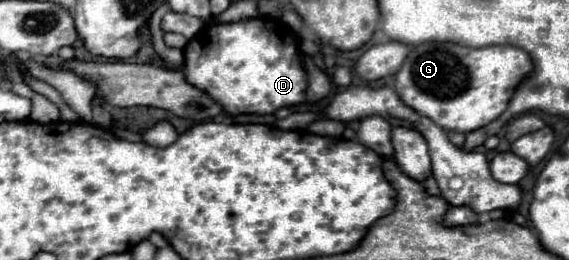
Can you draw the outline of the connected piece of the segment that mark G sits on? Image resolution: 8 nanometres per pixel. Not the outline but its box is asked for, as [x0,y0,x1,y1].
[395,44,533,132]

